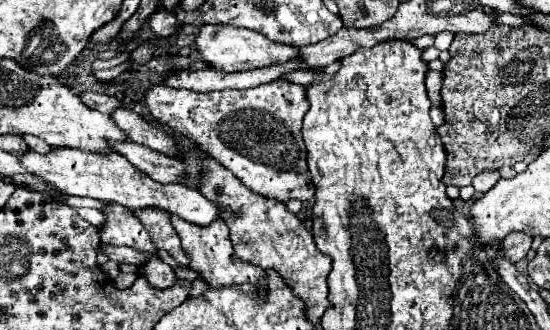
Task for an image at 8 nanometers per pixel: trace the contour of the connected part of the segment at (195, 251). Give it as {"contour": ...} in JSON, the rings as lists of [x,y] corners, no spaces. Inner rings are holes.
{"contour":[[[171,216],[171,218],[173,218],[173,226],[177,228],[177,234],[181,236],[185,254],[191,260],[189,268],[199,272],[201,280],[205,280],[209,284],[209,288],[239,286],[239,284],[249,282],[249,284],[255,284],[257,294],[261,298],[265,298],[265,292],[267,292],[265,272],[261,272],[261,268],[253,268],[253,264],[245,264],[241,258],[235,256],[231,240],[229,240],[229,228],[223,220],[215,220],[209,228],[197,228],[195,224],[185,224],[185,220],[177,220],[177,216]]]}

